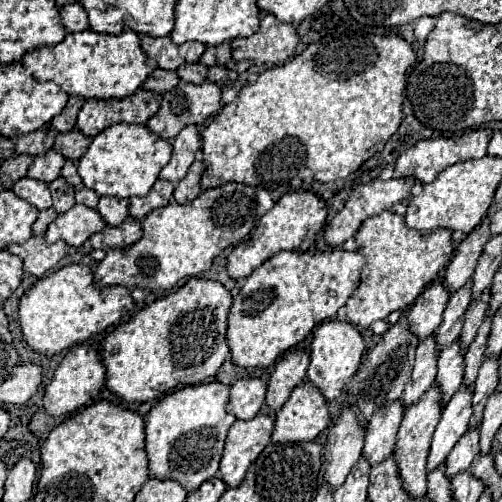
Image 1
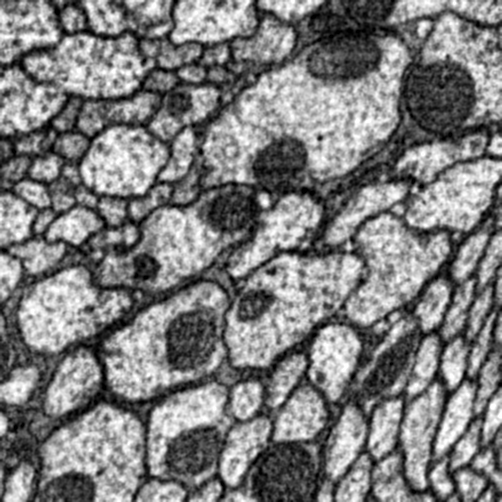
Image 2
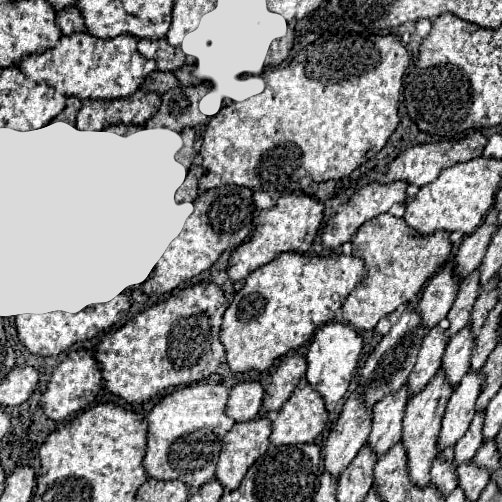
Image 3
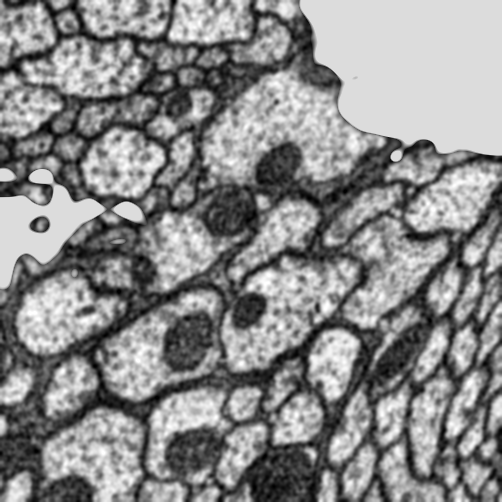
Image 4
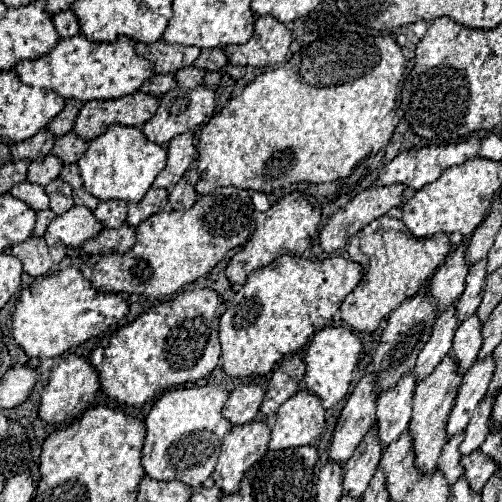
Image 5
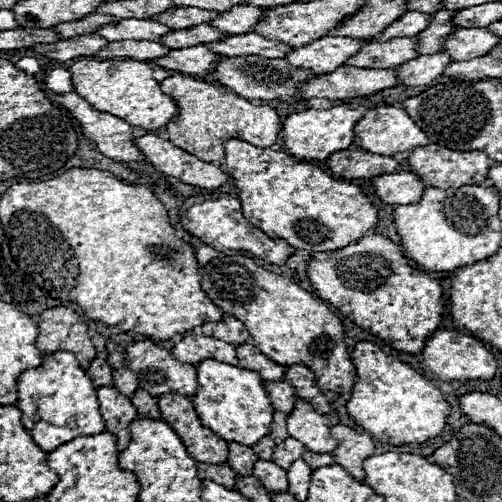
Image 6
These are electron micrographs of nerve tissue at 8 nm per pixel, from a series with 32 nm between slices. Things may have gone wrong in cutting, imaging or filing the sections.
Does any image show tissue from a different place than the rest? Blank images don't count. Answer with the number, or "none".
none

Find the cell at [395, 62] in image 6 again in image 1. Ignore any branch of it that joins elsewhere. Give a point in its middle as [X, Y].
[348, 501]

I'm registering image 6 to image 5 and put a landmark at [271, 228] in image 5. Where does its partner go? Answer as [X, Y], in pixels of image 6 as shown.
[223, 234]

